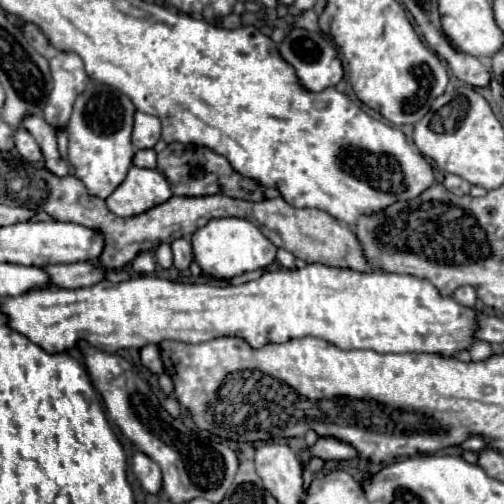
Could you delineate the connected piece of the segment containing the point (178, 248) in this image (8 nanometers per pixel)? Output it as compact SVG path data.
M178 238L172 242L172 252L174 252L174 266L178 270L186 270L190 266L190 262L194 260L192 254L192 242L186 238Z

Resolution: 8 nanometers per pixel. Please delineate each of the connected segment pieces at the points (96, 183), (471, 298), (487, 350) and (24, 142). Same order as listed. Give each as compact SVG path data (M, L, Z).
M94 80L74 104L74 112L68 122L68 160L74 168L74 176L82 180L86 190L96 198L108 198L126 178L126 172L132 166L134 146L130 134L134 112L136 108L126 94Z
M460 286L460 288L454 292L454 300L460 302L462 306L474 308L474 306L476 306L476 290L474 290L472 286Z
M474 338L474 342L472 342L472 346L470 346L470 356L472 356L472 360L484 360L484 358L488 358L488 356L492 356L494 352L492 352L492 346L488 344L488 342L484 342L484 340L480 340L480 338Z
M18 128L14 138L16 138L16 150L20 152L20 156L22 156L26 162L38 162L38 160L42 160L40 146L36 144L34 136L32 136L28 130Z

